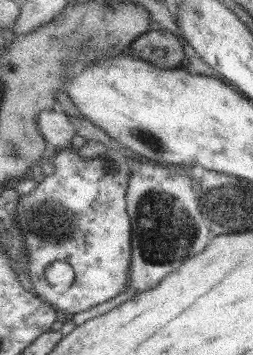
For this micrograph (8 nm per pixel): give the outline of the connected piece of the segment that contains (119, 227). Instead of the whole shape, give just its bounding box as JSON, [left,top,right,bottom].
[17,148,131,315]

